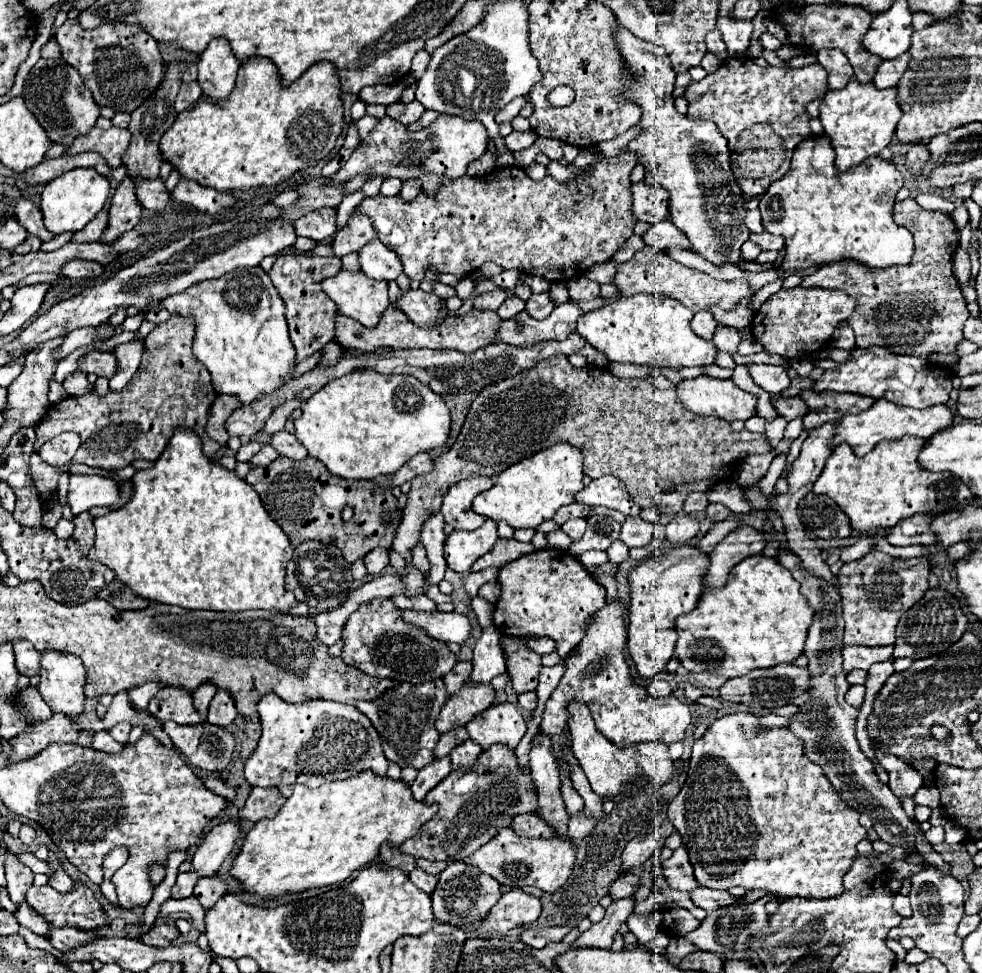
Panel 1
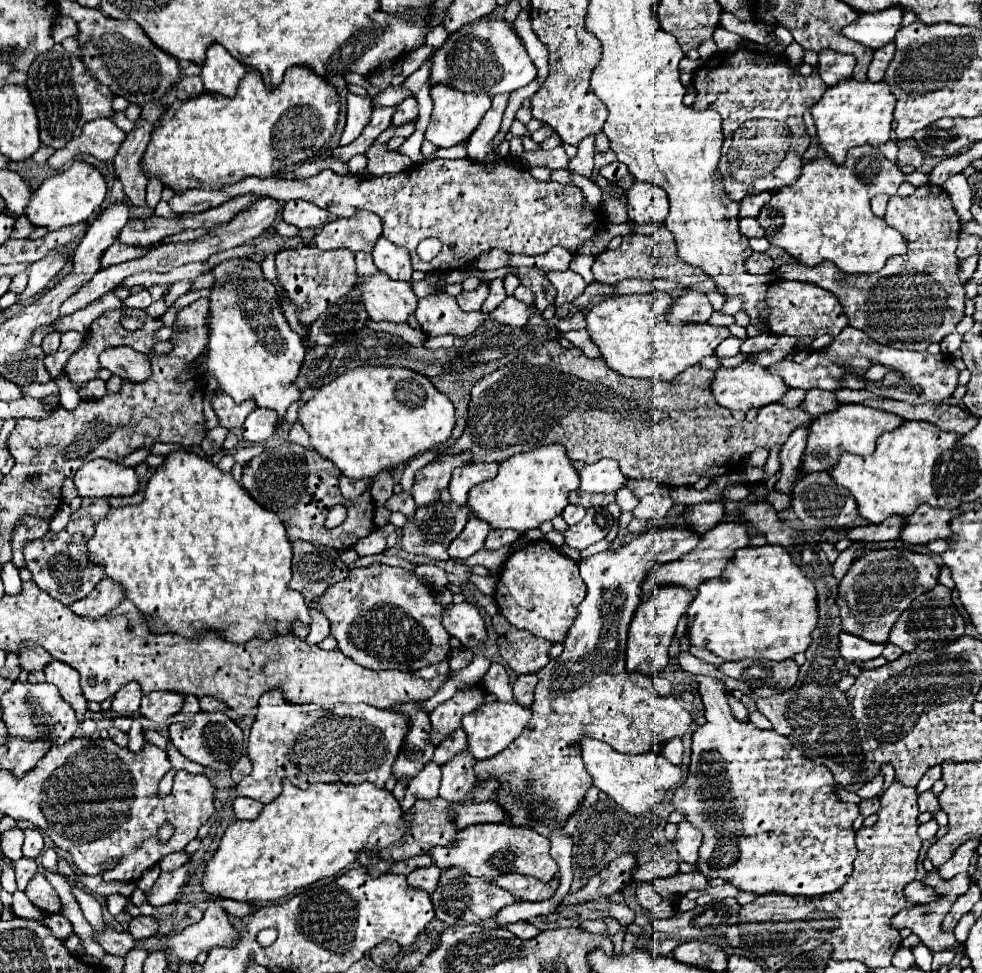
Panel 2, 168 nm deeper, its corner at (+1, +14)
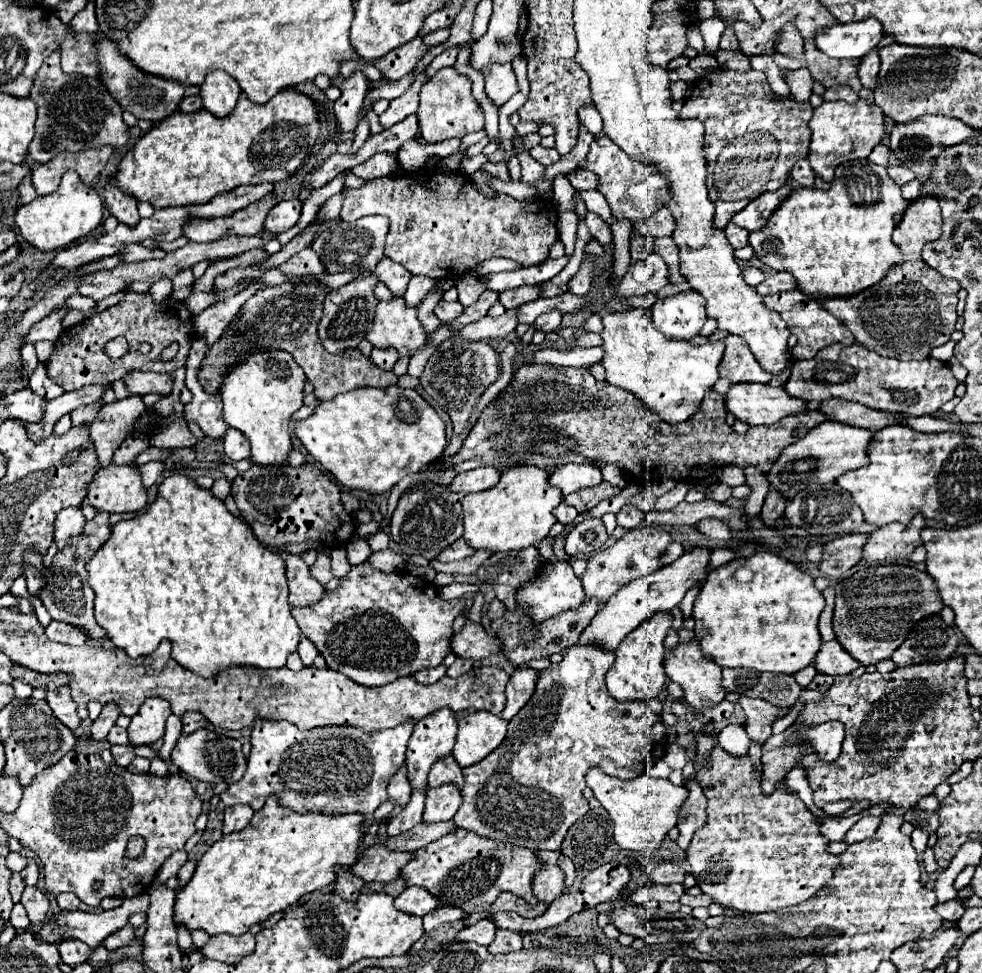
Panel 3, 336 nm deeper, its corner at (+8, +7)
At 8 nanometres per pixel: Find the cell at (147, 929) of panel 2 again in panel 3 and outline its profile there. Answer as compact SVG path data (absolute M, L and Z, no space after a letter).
M128 923L128 925L124 925L122 929L118 929L116 933L108 935L102 945L104 945L108 951L116 951L116 949L120 949L120 947L126 947L132 939L134 939L134 927Z

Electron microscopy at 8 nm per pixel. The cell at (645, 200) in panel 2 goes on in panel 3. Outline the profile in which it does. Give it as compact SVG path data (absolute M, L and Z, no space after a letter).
M662 207L662 209L658 209L656 215L644 219L644 221L638 221L636 229L648 237L670 237L676 229L676 219L672 217L672 213L666 207Z

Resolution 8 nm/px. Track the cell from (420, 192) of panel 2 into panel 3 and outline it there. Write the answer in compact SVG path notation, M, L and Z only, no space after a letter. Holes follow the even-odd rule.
M424 169L414 175L400 173L400 177L380 177L372 179L368 185L360 189L346 189L344 207L340 211L340 219L356 221L364 215L384 215L390 219L390 233L386 237L386 255L404 265L412 275L426 275L432 279L456 279L470 271L474 265L492 259L492 257L506 257L516 261L522 267L540 265L548 259L548 247L558 239L556 231L556 209L550 201L536 199L534 203L520 203L508 195L498 195L496 199L486 199L482 193L476 191L472 181L462 173L444 175L438 169ZM516 227L518 231L512 233L510 229Z

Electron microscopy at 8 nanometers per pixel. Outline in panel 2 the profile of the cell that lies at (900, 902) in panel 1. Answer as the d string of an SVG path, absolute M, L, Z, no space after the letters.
M921 882L907 884L903 892L905 892L905 898L915 904L925 904L925 902L935 900L935 890L929 888L929 886L925 886L925 884L921 884Z

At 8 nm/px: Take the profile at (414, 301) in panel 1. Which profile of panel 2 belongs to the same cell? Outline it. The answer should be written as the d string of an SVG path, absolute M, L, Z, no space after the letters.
M437 290L425 298L419 298L419 306L415 316L423 330L429 336L453 334L453 336L469 336L485 322L485 314L481 312L463 312L455 298L443 290Z

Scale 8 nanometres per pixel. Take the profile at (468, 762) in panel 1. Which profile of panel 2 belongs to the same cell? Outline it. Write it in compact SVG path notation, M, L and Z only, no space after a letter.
M469 748L455 754L455 758L451 758L443 766L443 780L441 780L439 796L449 802L463 800L475 786L475 772L473 772L475 762L477 760L471 758Z

